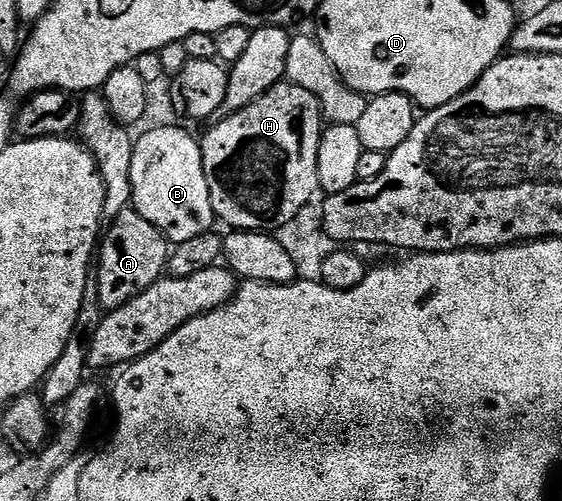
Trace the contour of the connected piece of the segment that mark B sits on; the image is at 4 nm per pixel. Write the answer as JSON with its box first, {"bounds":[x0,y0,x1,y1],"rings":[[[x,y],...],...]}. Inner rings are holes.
{"bounds":[131,125,216,244],"rings":[[[178,125],[171,127],[150,127],[142,136],[137,136],[132,153],[131,185],[133,193],[133,210],[144,217],[144,221],[152,221],[156,229],[171,244],[192,241],[192,237],[200,237],[200,233],[211,230],[216,220],[212,209],[212,197],[208,193],[208,177],[204,177],[204,161],[202,145],[197,138],[193,139]]]}

